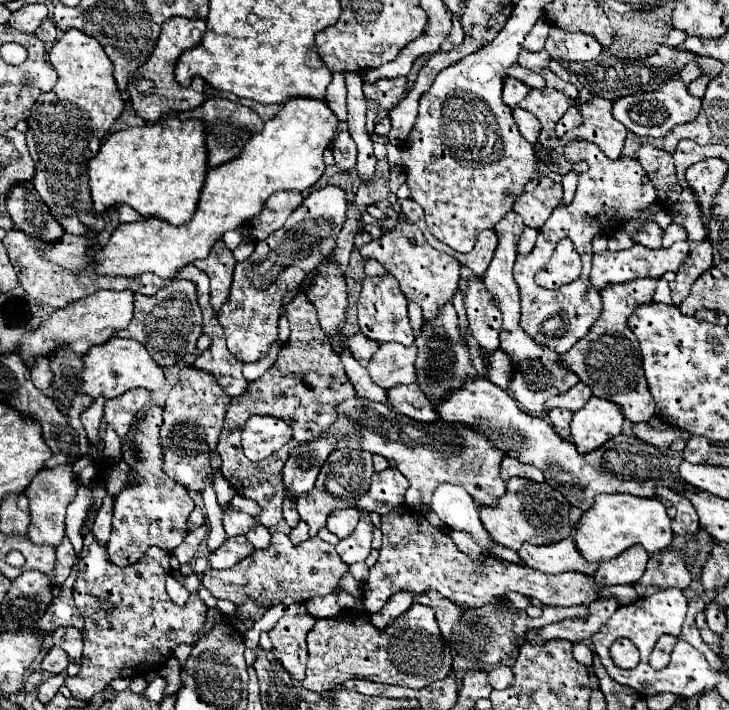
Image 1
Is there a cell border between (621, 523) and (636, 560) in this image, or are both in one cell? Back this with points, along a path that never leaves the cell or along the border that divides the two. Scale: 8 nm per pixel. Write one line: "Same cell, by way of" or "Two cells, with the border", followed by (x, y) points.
Two cells, with the border (599, 563), (601, 561), (613, 560), (618, 554), (625, 552), (634, 544), (642, 545), (646, 552), (649, 552), (649, 555), (651, 555)

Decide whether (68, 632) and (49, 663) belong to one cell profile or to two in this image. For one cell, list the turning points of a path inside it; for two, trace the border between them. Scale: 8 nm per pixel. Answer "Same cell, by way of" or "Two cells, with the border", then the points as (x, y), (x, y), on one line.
Two cells, with the border (55, 645), (58, 646), (58, 648), (62, 648), (63, 651), (66, 651), (66, 654), (68, 655), (69, 664), (66, 673)

